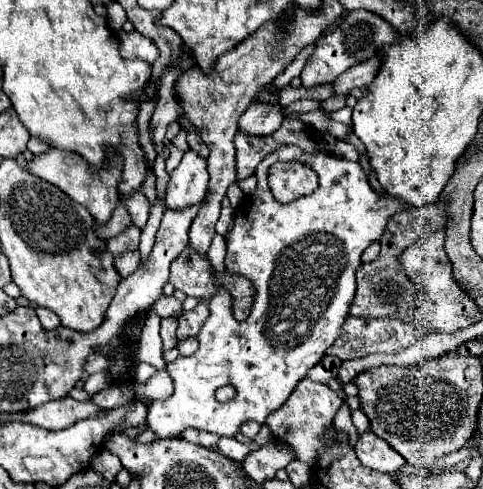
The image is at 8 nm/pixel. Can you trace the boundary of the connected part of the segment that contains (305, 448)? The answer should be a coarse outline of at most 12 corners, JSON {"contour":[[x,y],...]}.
{"contour":[[302,379],[278,411],[270,433],[316,463],[322,431],[342,399],[328,385]]}

